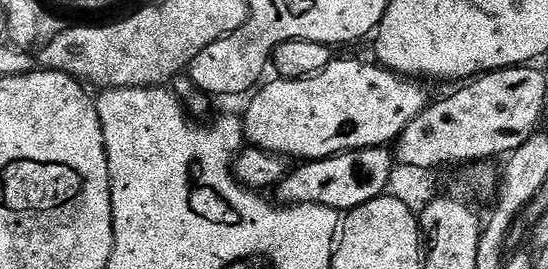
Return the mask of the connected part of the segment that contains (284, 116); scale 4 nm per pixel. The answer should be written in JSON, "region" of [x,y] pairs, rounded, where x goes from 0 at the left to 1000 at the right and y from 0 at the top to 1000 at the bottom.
{"region":[[[613,212],[595,242],[591,264],[562,294],[522,297],[504,286],[498,297],[498,309],[484,305],[451,372],[453,401],[442,424],[445,509],[458,543],[474,546],[496,576],[515,576],[527,599],[593,591],[604,576],[622,576],[626,561],[708,546],[721,535],[741,465],[748,465],[748,450],[755,450],[755,435],[763,435],[763,420],[770,420],[785,379],[785,357],[774,342],[772,305],[752,286],[732,286],[684,230],[662,234],[657,219]]]}

